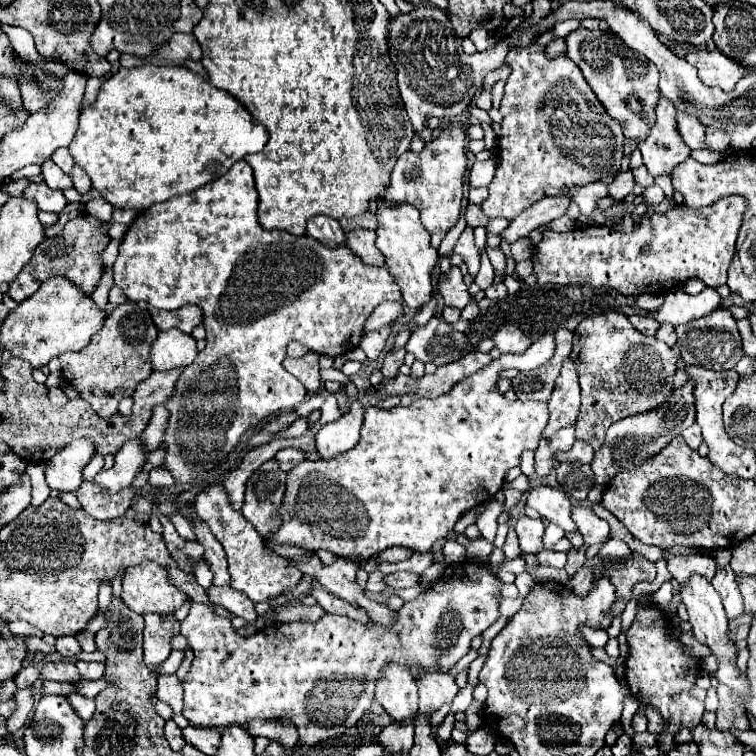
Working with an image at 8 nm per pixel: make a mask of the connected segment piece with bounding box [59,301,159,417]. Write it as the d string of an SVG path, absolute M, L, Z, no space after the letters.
M137 303L117 305L105 319L101 331L91 337L91 343L77 353L63 353L61 367L63 377L79 391L79 395L91 403L99 417L117 413L117 405L125 395L133 395L137 383L145 381L153 371L149 361L149 345L157 339L159 331L151 321L149 311Z

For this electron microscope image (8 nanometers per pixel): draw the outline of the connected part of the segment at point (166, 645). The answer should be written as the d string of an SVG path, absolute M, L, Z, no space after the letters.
M145 615L143 663L157 671L171 653L171 637L179 633L179 621L173 615Z

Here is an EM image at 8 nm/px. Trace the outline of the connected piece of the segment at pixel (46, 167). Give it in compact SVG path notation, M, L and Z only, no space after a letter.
M51 159L41 165L41 175L43 175L43 181L51 189L67 189L67 187L73 187L71 177L67 173L63 173Z

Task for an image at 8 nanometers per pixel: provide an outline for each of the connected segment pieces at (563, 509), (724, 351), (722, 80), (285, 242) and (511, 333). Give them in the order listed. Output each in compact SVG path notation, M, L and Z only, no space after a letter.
M537 485L529 489L527 505L533 507L541 517L565 529L567 533L577 531L577 525L571 519L571 501L559 489L549 485Z
M715 309L709 315L699 317L691 323L675 325L675 333L677 333L675 349L679 351L683 363L687 363L687 365L699 365L705 369L721 371L721 369L735 367L743 355L741 353L741 335L737 333L735 319L727 309Z
M699 49L695 53L689 53L685 59L693 67L697 67L699 79L707 87L721 87L729 91L733 89L733 85L737 85L741 77L747 75L745 69L741 69L741 65L737 65L735 61L729 61L729 57L725 57L719 49L715 51Z
M239 161L223 177L189 195L177 195L139 213L119 245L113 279L131 301L145 301L168 311L193 303L203 311L207 345L197 353L195 361L181 371L175 391L165 403L171 415L163 437L165 459L161 467L167 469L177 483L199 483L209 471L225 463L247 429L257 427L267 415L293 411L305 401L305 387L293 381L293 375L281 365L287 343L297 339L319 355L343 355L359 345L363 325L379 303L401 301L401 287L389 271L385 267L363 265L347 247L329 249L307 235L293 237L285 231L263 231L257 221L253 173L245 161Z
M505 325L501 331L497 331L493 335L495 347L501 353L523 353L533 341L515 325Z

